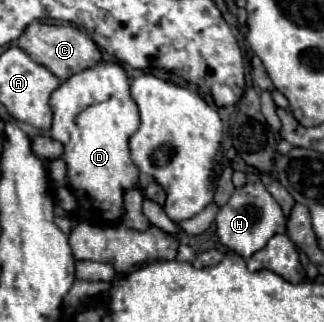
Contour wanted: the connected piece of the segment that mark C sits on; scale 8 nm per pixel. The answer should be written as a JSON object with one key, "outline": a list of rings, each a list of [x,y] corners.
{"outline":[[[34,21],[18,37],[18,47],[24,49],[36,63],[48,67],[60,81],[66,81],[74,73],[84,71],[102,59],[94,41],[76,25],[48,25],[48,23]]]}

